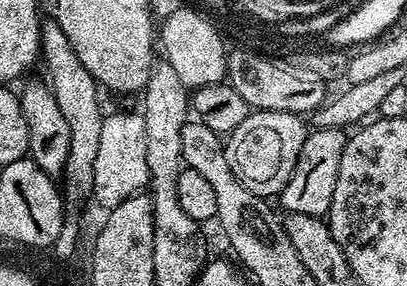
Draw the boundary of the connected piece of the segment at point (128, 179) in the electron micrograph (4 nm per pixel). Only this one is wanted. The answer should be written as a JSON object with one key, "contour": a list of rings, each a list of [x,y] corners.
{"contour":[[[118,111],[115,115],[107,114],[100,125],[93,202],[98,202],[103,209],[115,207],[120,205],[120,201],[128,201],[128,197],[145,192],[149,181],[148,156],[144,145],[144,121],[141,114],[129,115],[126,111]]]}

